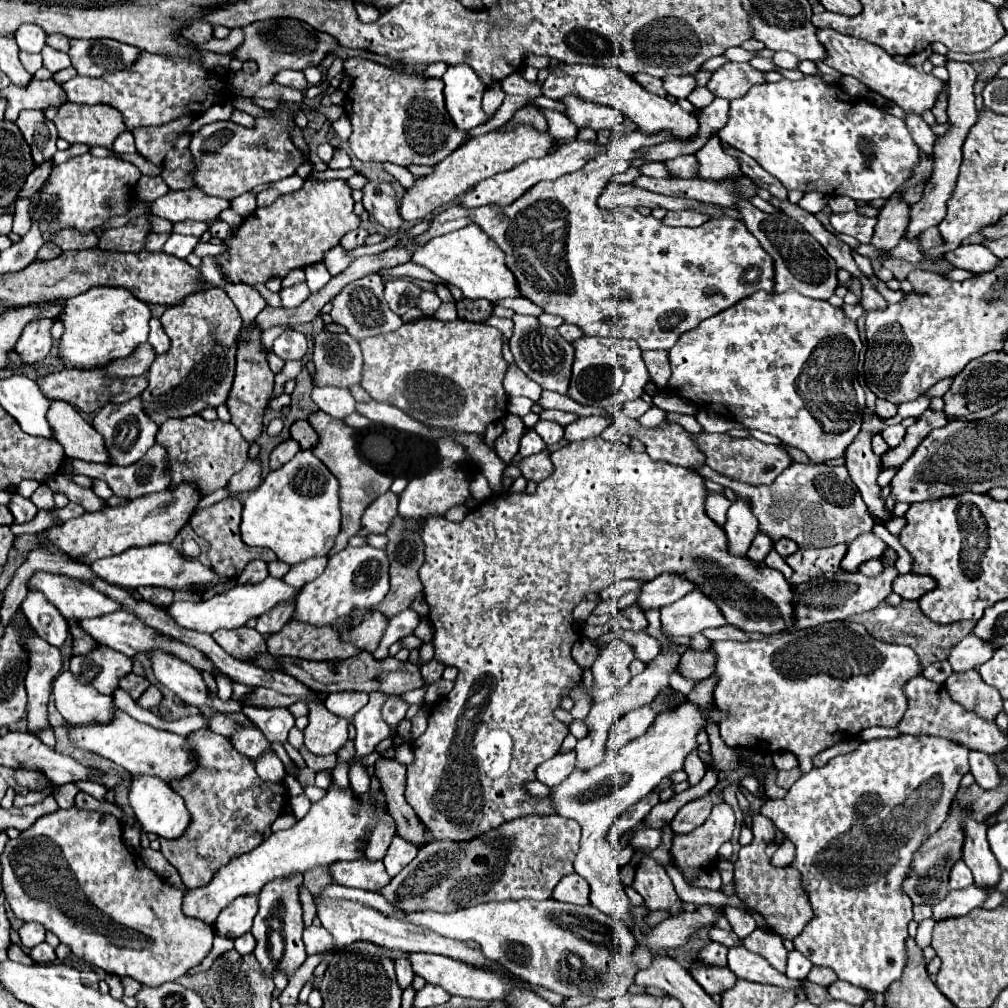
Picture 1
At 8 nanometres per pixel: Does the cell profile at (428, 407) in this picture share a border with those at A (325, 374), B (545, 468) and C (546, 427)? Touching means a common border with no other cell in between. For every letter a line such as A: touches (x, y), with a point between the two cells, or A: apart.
A: touches (363, 362)
B: apart
C: apart

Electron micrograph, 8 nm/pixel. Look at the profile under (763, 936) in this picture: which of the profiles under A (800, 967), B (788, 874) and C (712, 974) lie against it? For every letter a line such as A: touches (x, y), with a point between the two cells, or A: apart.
A: touches (786, 962)
B: touches (774, 932)
C: apart

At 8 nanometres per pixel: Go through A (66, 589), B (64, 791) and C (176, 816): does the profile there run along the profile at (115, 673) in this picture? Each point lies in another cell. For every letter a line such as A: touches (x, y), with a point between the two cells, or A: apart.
A: apart
B: apart
C: apart

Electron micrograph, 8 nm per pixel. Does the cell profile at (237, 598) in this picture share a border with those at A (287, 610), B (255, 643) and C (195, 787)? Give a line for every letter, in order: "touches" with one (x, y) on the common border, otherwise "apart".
A: touches (275, 605)
B: touches (228, 627)
C: apart

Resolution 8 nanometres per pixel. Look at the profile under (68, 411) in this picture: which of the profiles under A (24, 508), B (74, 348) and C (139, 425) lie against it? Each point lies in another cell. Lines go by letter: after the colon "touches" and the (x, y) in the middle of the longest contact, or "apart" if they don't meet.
A: apart
B: apart
C: touches (103, 440)

